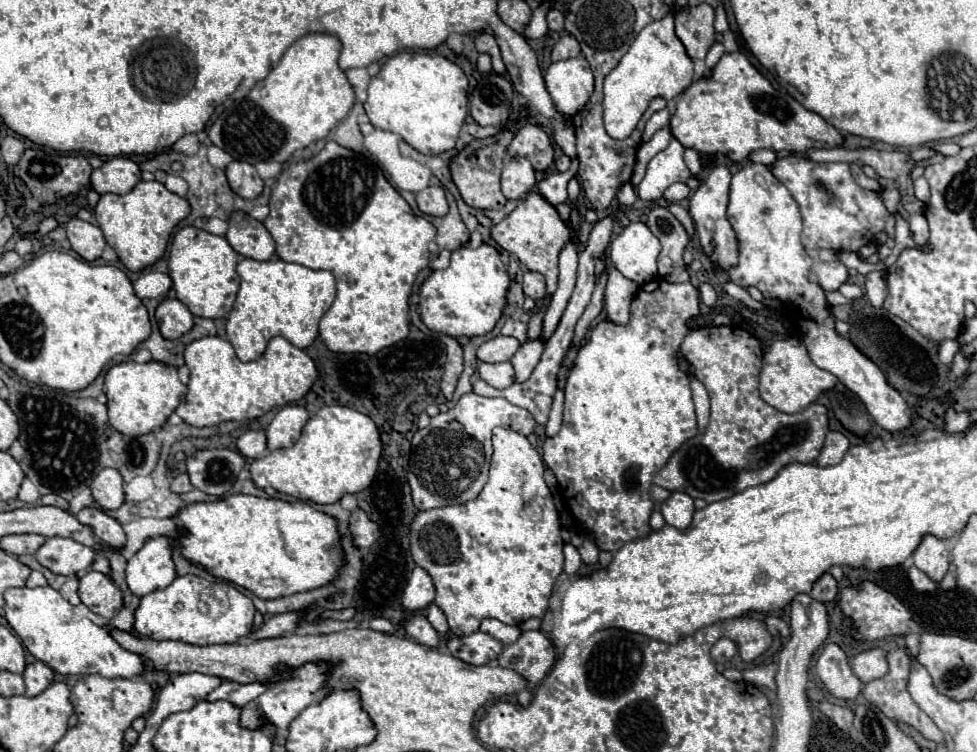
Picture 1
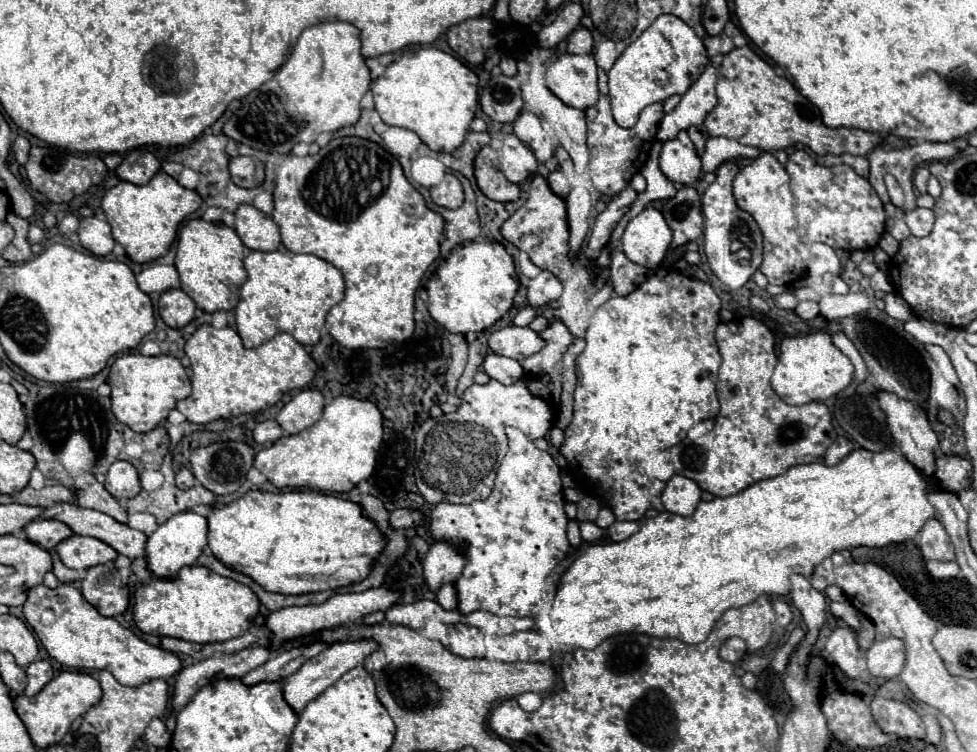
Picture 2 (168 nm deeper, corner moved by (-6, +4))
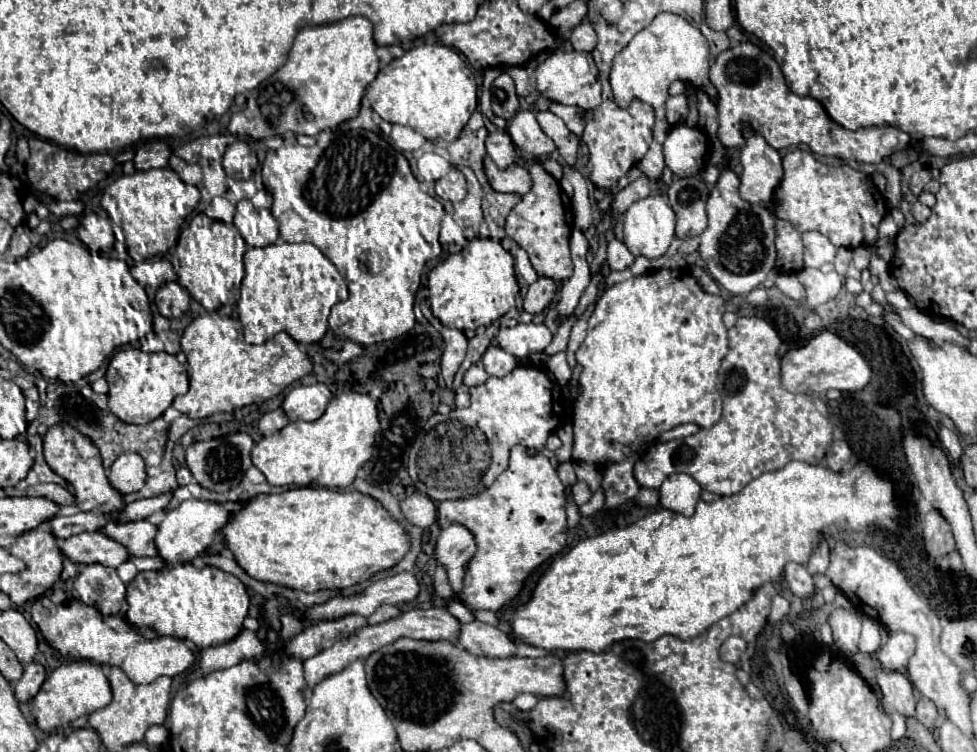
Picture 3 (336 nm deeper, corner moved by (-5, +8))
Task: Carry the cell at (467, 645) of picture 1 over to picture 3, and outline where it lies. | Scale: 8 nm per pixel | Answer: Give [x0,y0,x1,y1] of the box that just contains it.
[304,607,458,689]

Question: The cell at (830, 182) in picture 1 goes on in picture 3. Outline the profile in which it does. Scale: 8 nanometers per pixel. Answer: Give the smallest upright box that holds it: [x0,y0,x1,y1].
[772,151,880,249]

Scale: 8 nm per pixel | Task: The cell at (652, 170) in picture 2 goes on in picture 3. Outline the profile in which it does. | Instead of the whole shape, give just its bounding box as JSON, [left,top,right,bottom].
[610,13,718,185]

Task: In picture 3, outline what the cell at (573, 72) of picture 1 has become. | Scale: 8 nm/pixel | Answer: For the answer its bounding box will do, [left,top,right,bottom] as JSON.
[530,51,602,111]

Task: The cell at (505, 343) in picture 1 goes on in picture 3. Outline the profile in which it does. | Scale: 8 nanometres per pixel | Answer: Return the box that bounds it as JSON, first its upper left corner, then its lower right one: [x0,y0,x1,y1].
[498,323,552,357]

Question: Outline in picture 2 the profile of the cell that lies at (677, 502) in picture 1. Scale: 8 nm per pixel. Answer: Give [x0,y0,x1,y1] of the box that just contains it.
[661,475,701,517]

